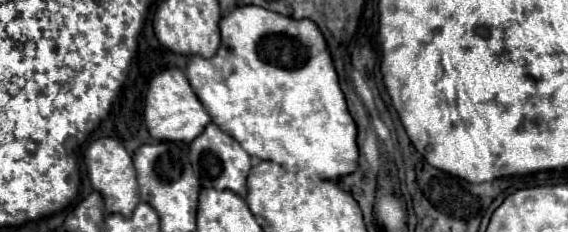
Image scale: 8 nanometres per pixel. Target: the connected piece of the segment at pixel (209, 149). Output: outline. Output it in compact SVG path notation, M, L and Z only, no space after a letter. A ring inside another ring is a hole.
M208 124L206 130L190 144L190 162L194 168L196 178L204 188L216 188L216 190L232 190L240 198L246 196L246 178L252 168L252 158L242 150L242 146L222 132L216 124Z

